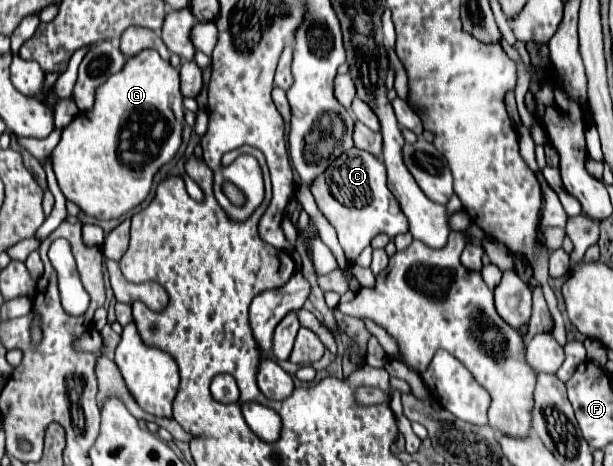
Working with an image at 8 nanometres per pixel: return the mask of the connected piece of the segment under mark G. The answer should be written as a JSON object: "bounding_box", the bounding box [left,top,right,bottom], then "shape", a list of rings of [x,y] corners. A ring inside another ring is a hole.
{"bounding_box":[52,49,182,219],"shape":[[[144,49],[112,75],[106,83],[96,89],[96,101],[90,111],[78,113],[70,125],[62,129],[60,143],[52,151],[52,169],[60,191],[72,203],[76,203],[82,213],[96,219],[118,219],[124,213],[140,205],[150,193],[152,179],[156,171],[168,163],[180,143],[182,143],[182,93],[180,75],[168,61],[164,61],[156,51]]]}

